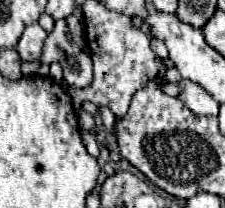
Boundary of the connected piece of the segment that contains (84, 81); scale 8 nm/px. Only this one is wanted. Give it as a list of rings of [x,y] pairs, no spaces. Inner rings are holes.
[[[64,19],[56,21],[56,27],[52,33],[48,33],[44,51],[40,61],[36,63],[22,63],[24,75],[36,75],[40,65],[50,65],[52,61],[58,61],[64,69],[64,79],[70,87],[88,87],[92,85],[92,59],[88,53],[84,53],[68,35]]]

